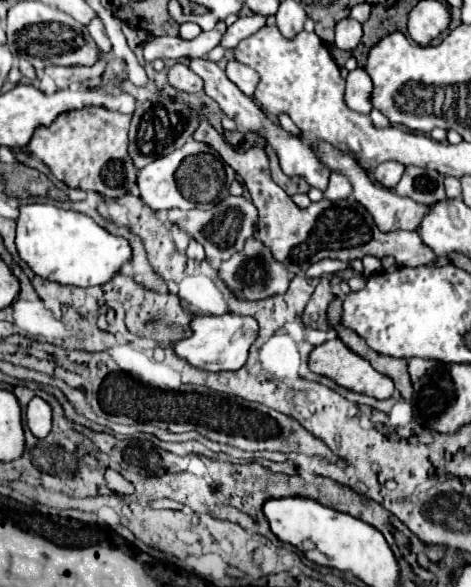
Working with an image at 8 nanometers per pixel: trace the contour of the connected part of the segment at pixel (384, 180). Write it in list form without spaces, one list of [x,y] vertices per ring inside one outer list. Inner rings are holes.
[[[381,162],[381,164],[373,170],[373,176],[375,176],[375,180],[381,182],[383,186],[395,188],[397,182],[401,180],[401,176],[403,176],[403,170],[405,170],[405,166],[401,166],[399,162]]]

